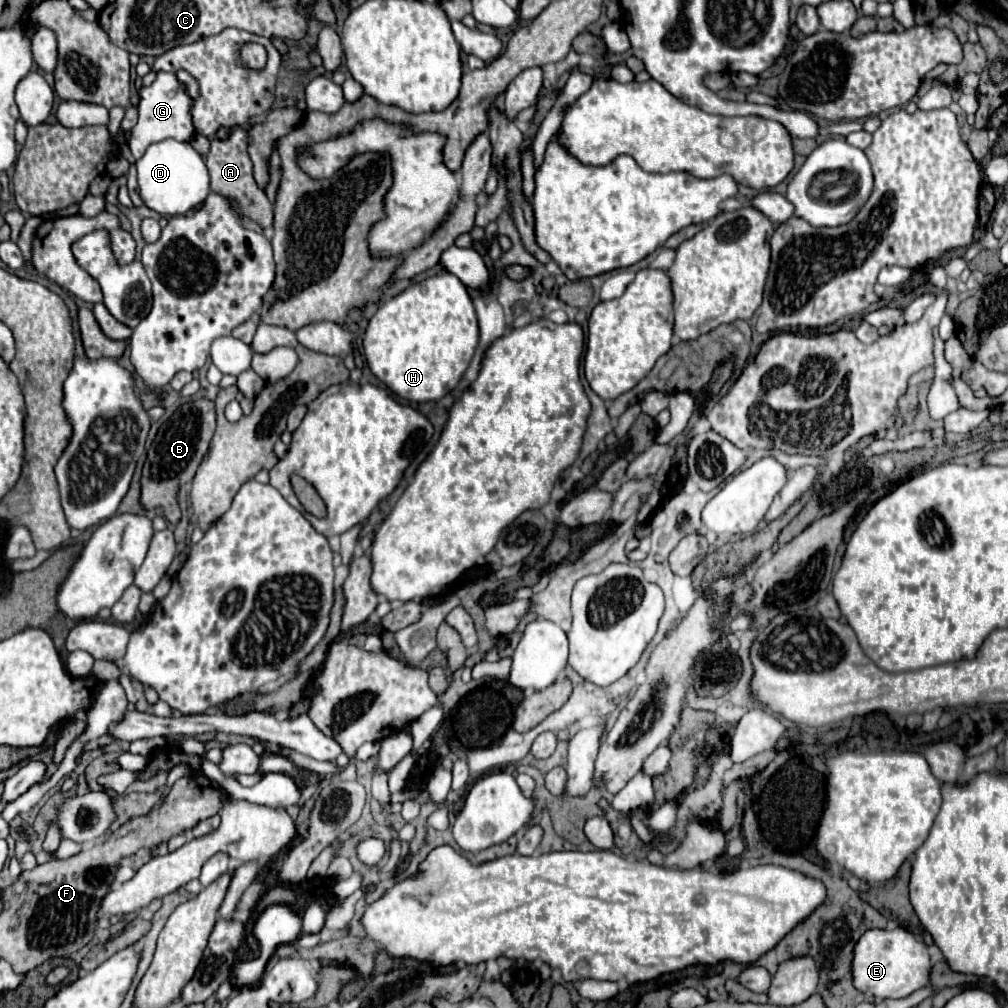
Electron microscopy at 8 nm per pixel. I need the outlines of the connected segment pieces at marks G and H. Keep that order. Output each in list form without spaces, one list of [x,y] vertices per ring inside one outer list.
[[[156,78],[150,86],[142,86],[138,90],[140,102],[138,102],[138,122],[130,130],[128,146],[132,150],[132,156],[138,160],[144,156],[150,144],[160,142],[164,138],[174,138],[178,142],[188,142],[194,134],[192,118],[190,118],[190,102],[192,98],[176,86],[176,82],[170,78]]]
[[[450,272],[410,284],[398,296],[384,300],[370,318],[364,334],[364,354],[372,374],[394,394],[410,402],[440,400],[462,380],[478,344],[478,320],[466,286]]]

